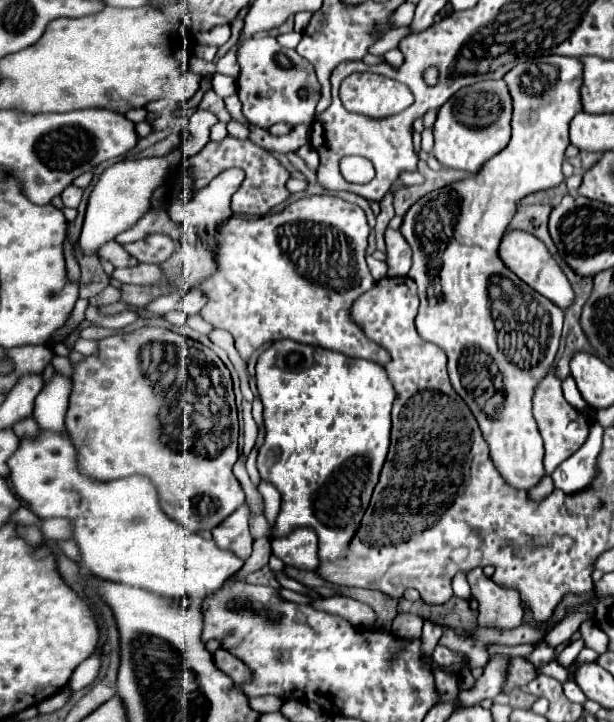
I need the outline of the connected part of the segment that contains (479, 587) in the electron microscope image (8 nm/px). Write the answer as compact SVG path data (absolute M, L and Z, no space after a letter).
M482 568L468 572L468 584L472 596L478 600L478 626L480 628L516 628L522 618L520 596L516 590L498 586L490 577L482 574Z

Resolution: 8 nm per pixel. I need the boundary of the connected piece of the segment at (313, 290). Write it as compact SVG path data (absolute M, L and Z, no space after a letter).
M310 196L300 198L292 204L288 204L280 212L272 212L260 218L240 218L232 214L228 220L220 224L220 228L214 234L206 234L206 240L202 238L202 232L196 228L186 228L174 220L170 220L166 210L150 208L132 228L124 230L116 236L118 244L144 240L150 234L166 234L170 236L176 246L184 238L190 236L192 242L212 246L216 272L202 280L196 288L208 296L206 306L200 310L200 316L210 322L212 326L224 328L234 336L236 350L242 356L242 360L248 360L256 348L260 348L266 342L290 338L304 344L318 344L322 348L340 350L350 358L364 358L374 360L376 364L386 364L390 360L388 352L368 340L362 330L348 318L350 304L362 294L368 292L374 282L370 276L370 270L366 266L364 250L368 246L368 234L370 226L366 222L366 214L360 206L350 204L336 196Z

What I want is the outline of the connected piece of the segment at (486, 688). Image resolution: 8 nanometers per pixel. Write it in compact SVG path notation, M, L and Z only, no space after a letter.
M502 656L490 658L490 662L484 666L484 674L476 680L476 684L470 690L458 692L458 704L474 706L486 698L492 700L494 696L498 696L504 684L506 664L508 664L508 658L502 658Z

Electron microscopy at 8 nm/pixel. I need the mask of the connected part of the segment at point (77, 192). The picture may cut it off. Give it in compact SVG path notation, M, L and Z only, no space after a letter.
M70 184L70 186L62 192L62 202L64 202L64 206L68 206L68 208L78 208L80 200L82 200L82 188L78 188L78 186L74 186L74 184Z

